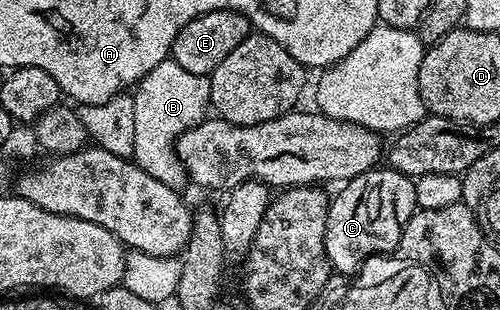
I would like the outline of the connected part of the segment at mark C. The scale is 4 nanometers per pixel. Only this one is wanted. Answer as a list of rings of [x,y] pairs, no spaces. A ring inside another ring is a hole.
[[[389,167],[369,169],[339,189],[342,190],[333,194],[328,211],[326,257],[335,274],[354,275],[369,257],[393,254],[401,246],[402,228],[418,209],[416,191],[411,178]]]

